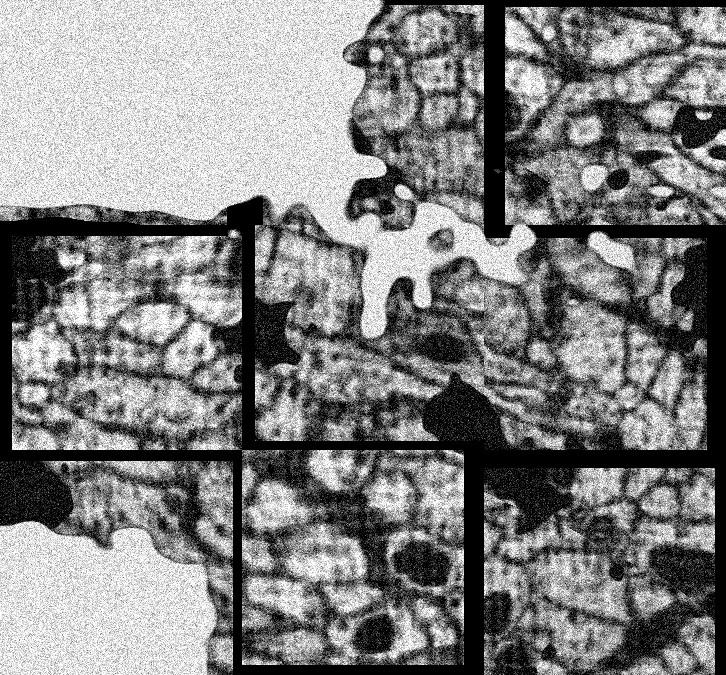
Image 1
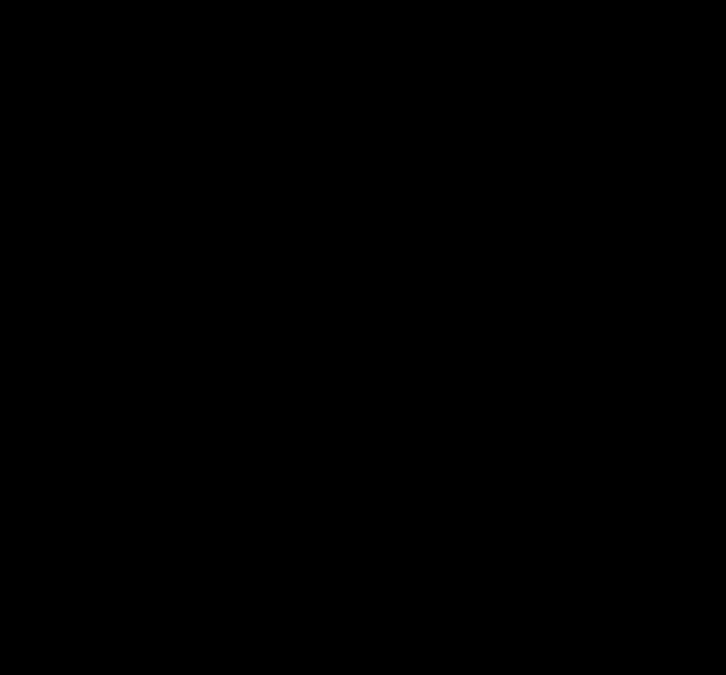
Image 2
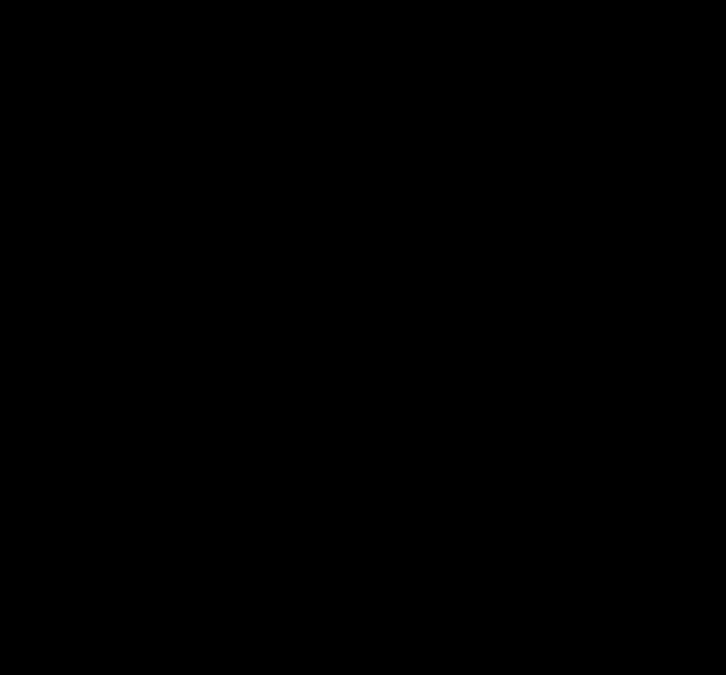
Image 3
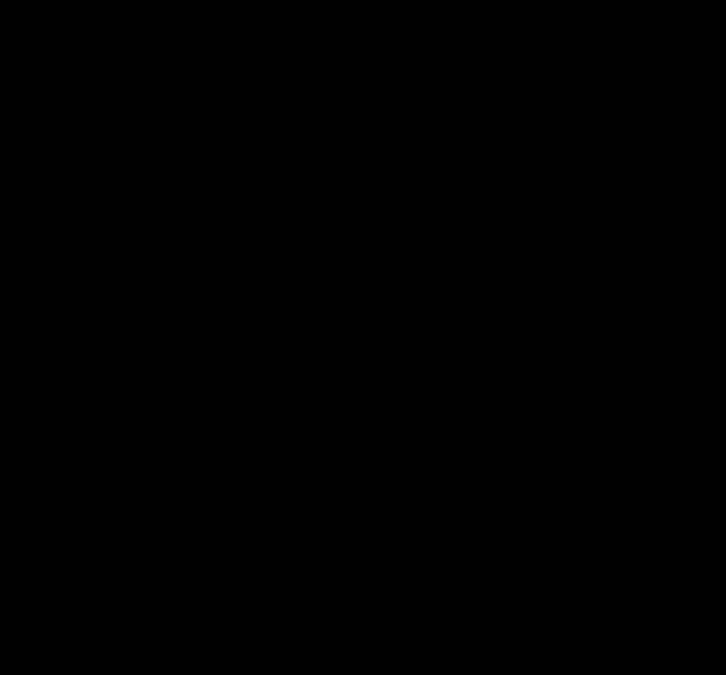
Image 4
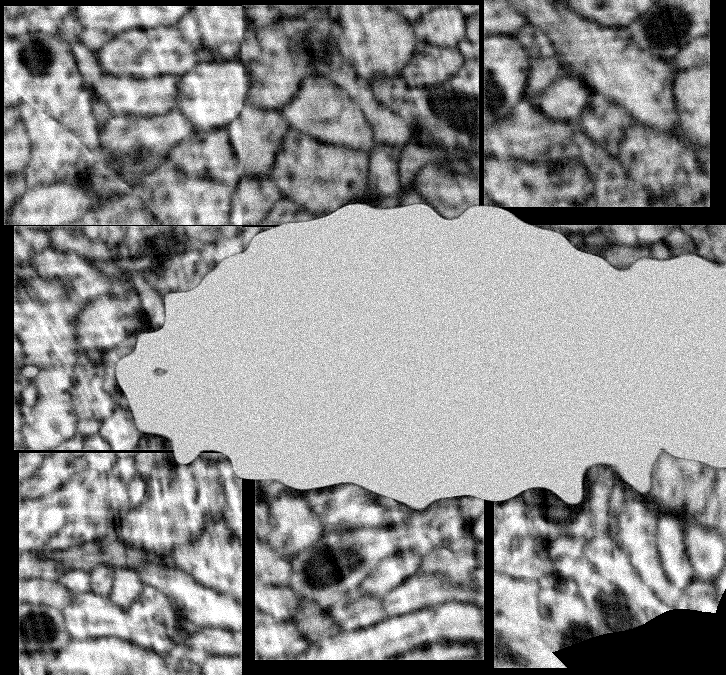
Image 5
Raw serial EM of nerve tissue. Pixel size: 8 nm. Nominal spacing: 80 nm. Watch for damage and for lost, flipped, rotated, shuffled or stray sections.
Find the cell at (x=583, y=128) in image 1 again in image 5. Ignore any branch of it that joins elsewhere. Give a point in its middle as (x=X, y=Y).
(x=567, y=97)

